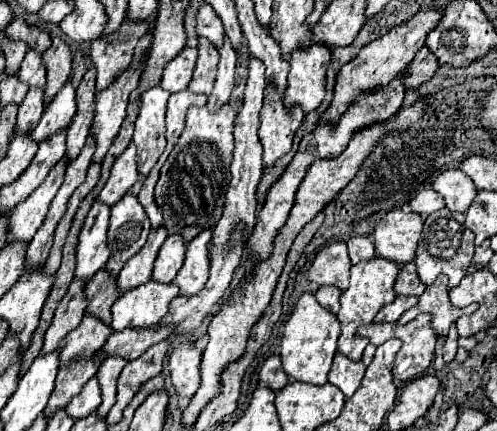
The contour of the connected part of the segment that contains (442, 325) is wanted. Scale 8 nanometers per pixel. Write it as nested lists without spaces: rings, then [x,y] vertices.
[[[440,275],[430,287],[426,287],[426,291],[420,295],[418,299],[418,305],[408,309],[402,317],[400,317],[400,323],[408,323],[412,319],[418,317],[418,313],[422,311],[428,311],[434,315],[434,329],[438,335],[446,335],[448,333],[448,327],[452,321],[456,321],[458,317],[462,315],[472,315],[474,311],[478,309],[478,305],[468,305],[464,309],[458,309],[450,303],[450,297],[448,297],[448,277],[446,275]]]

